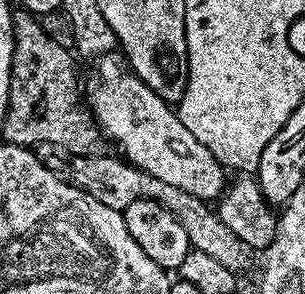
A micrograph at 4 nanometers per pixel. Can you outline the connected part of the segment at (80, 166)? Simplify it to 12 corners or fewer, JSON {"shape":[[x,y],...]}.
{"shape":[[117,154],[75,156],[72,183],[124,212],[154,200],[236,274],[251,250],[210,201]]}

